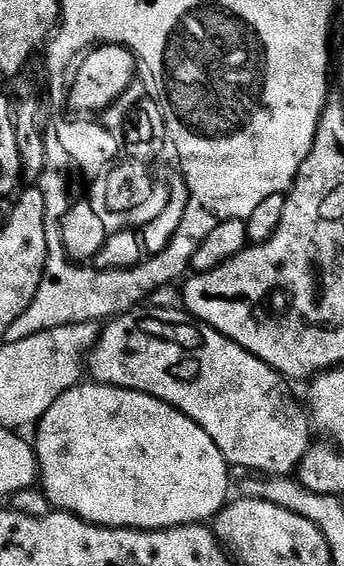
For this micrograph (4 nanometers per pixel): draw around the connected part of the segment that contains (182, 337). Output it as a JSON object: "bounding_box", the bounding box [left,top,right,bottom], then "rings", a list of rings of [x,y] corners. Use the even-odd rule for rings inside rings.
{"bounding_box":[86,304,310,475],"rings":[[[149,304],[111,318],[105,324],[108,326],[99,330],[86,361],[90,377],[92,373],[91,380],[102,385],[117,385],[120,389],[133,389],[173,405],[179,413],[198,423],[210,439],[214,439],[229,466],[241,465],[246,469],[244,471],[255,471],[260,475],[295,474],[310,444],[310,417],[305,406],[296,402],[291,389],[293,386],[265,361],[214,327],[193,317],[183,308],[172,308],[176,307]]]}

